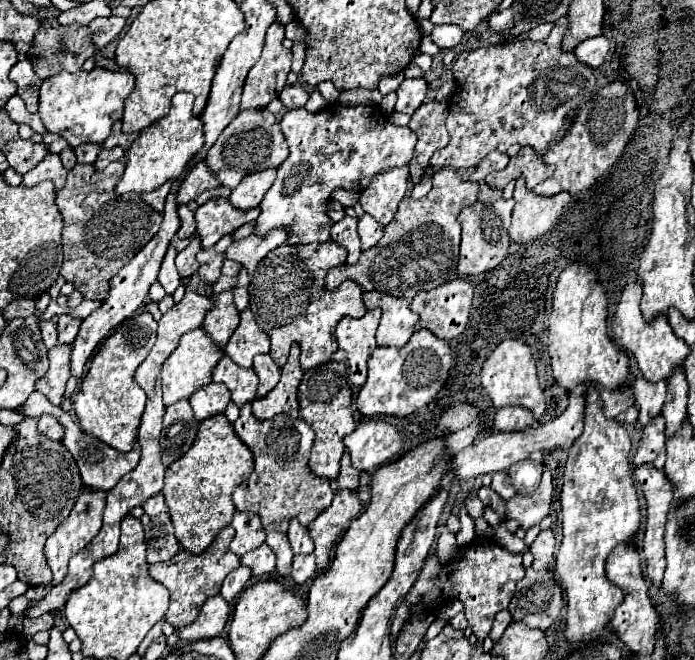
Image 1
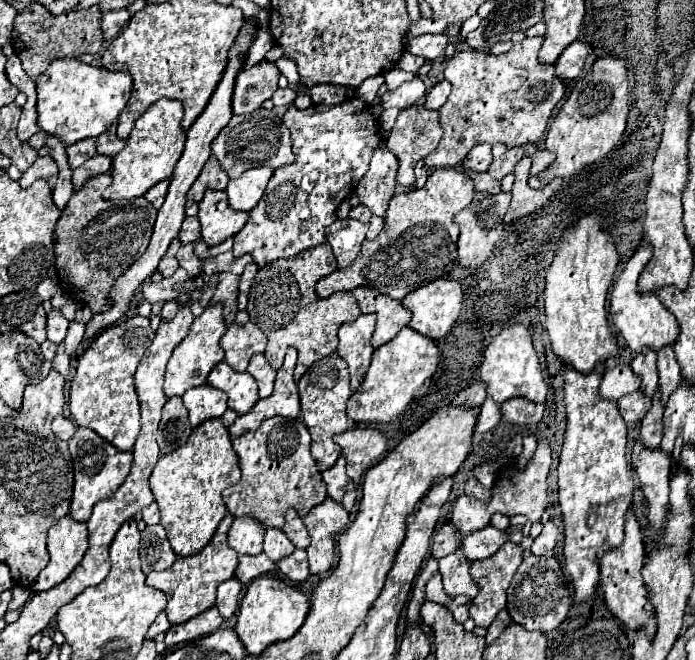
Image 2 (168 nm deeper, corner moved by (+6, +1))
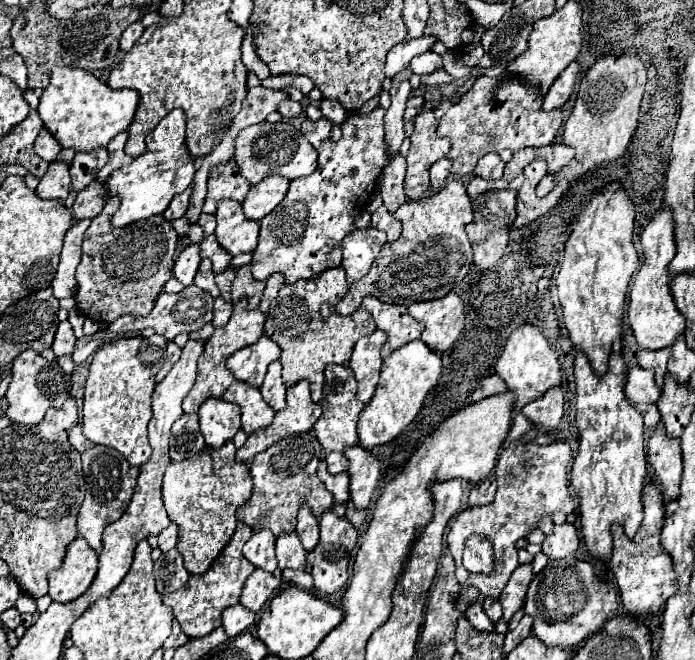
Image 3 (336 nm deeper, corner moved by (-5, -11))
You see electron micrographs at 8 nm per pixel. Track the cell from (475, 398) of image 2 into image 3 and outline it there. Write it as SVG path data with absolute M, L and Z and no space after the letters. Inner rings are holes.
M494 372L492 376L488 376L488 378L482 378L480 382L478 382L478 386L474 388L474 392L472 392L472 402L478 402L478 400L482 400L482 398L486 398L486 396L490 396L490 394L496 394L496 392L504 392L508 386L506 386L506 382L504 380L500 380L498 378L498 374Z

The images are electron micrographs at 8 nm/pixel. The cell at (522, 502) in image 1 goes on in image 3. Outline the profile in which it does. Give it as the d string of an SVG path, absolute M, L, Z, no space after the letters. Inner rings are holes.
M514 440L510 446L500 454L498 466L496 466L496 478L498 478L498 492L494 502L488 506L468 506L466 510L458 512L458 516L452 520L446 544L448 550L456 562L456 578L460 584L474 586L480 590L484 598L498 598L502 588L506 586L510 574L516 570L516 542L528 534L528 530L536 528L538 520L542 516L552 516L554 512L572 514L574 512L574 500L570 496L570 470L572 470L572 450L566 442L556 442L550 446L540 446L536 442L522 442ZM472 534L488 536L488 540L494 542L496 550L496 568L488 576L470 574L462 566L462 550L464 540Z

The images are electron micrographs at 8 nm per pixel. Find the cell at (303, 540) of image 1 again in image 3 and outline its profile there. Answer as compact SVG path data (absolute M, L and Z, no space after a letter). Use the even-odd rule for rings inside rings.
M310 506L300 508L300 512L298 512L298 526L296 526L296 532L298 532L300 542L304 544L306 552L314 550L314 546L318 544L318 518L314 516L314 512L312 512Z

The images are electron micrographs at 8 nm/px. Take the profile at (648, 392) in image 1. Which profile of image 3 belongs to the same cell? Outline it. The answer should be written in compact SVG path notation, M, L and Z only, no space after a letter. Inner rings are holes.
M662 348L662 350L640 350L638 352L638 364L644 366L644 368L654 370L656 382L662 386L664 374L666 374L668 356L670 356L670 348Z

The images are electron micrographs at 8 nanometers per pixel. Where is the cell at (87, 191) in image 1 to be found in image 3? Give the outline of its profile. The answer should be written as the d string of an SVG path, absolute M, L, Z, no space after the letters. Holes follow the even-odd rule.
M110 198L84 232L82 262L76 270L78 310L94 322L108 324L124 314L148 316L152 312L164 284L172 278L174 254L178 248L178 234L164 216L152 216L128 228L112 228L110 218L116 208L118 200Z

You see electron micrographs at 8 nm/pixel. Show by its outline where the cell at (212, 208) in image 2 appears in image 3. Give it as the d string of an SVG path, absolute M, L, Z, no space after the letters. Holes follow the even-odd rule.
M222 200L216 210L216 238L224 250L232 256L242 252L254 252L258 242L258 222L248 220L242 212L240 202Z

